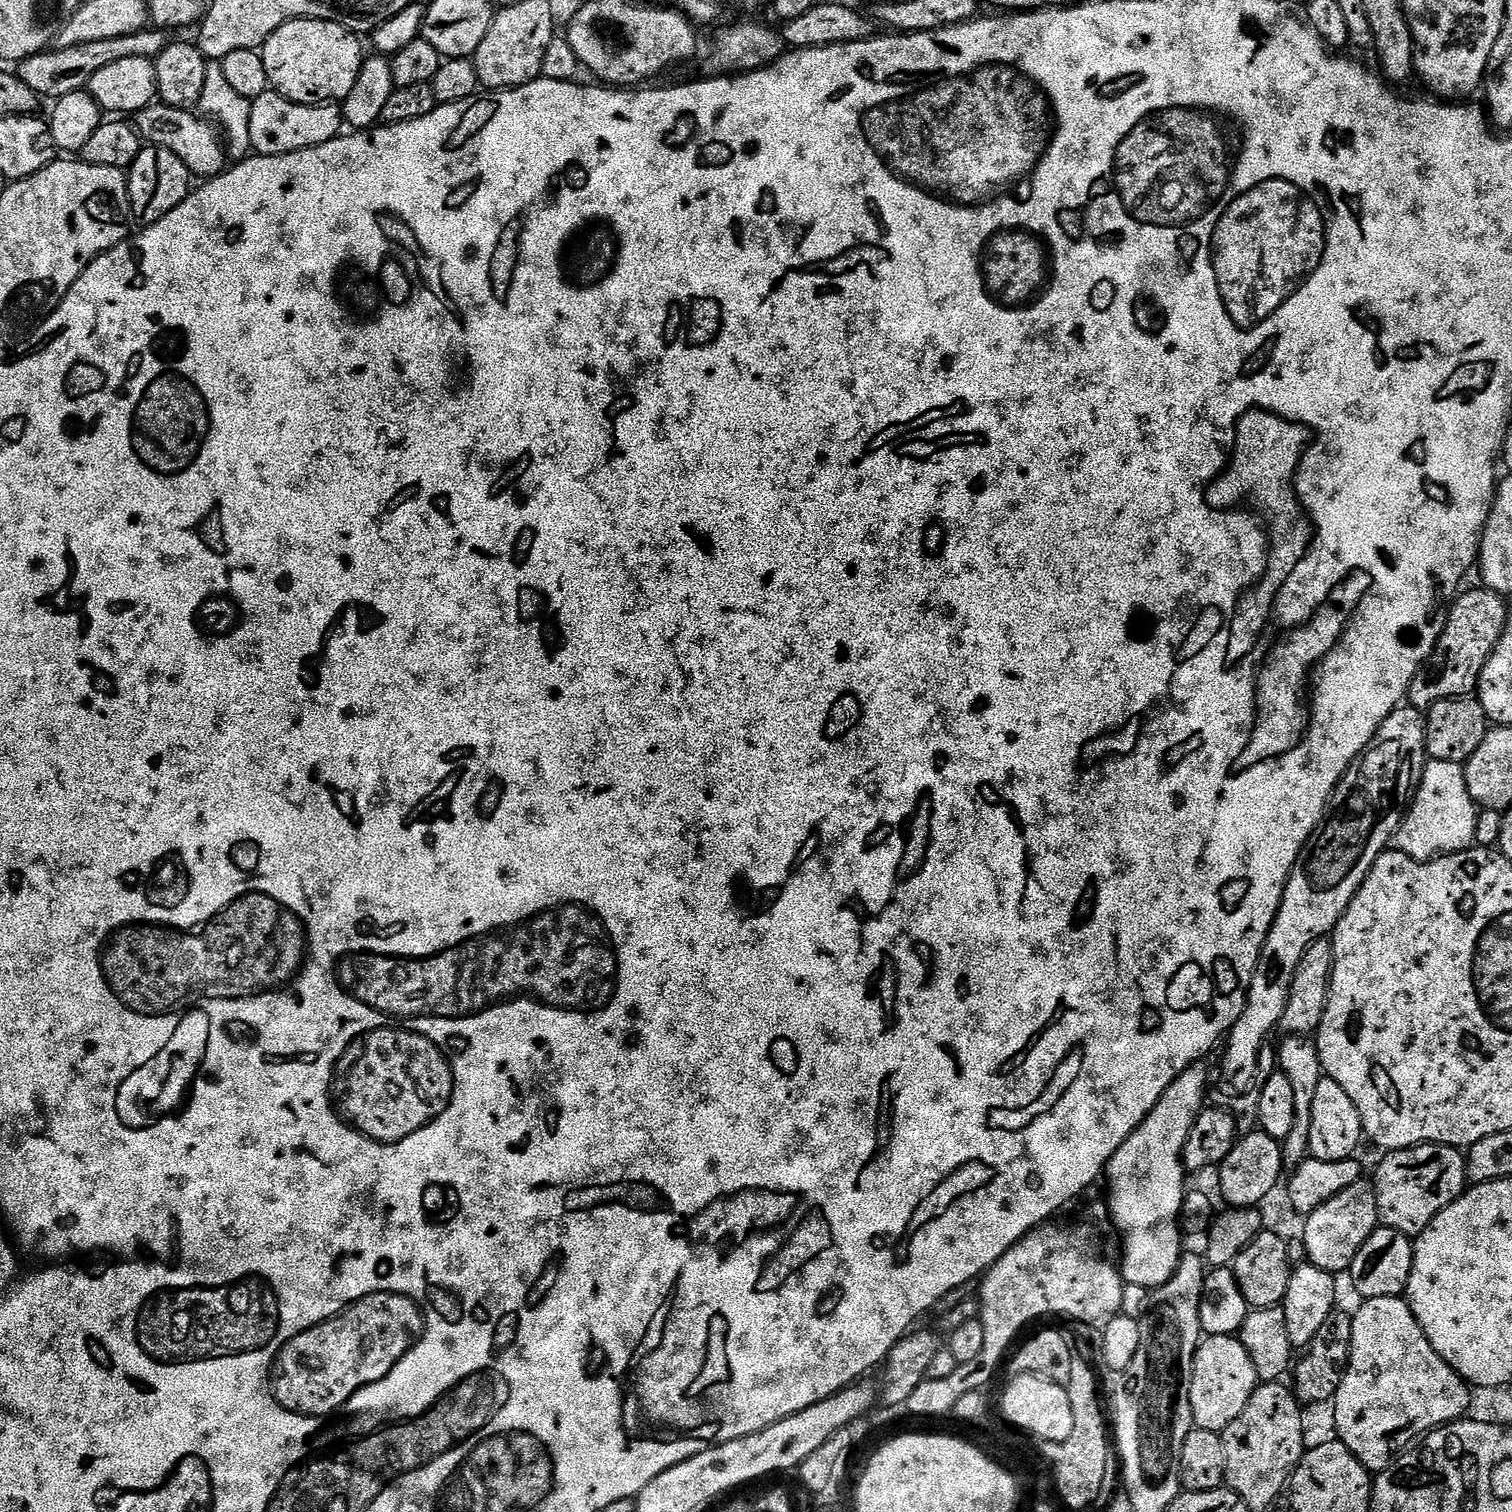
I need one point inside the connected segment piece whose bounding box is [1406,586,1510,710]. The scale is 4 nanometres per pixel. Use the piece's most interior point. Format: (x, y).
(1476, 619)

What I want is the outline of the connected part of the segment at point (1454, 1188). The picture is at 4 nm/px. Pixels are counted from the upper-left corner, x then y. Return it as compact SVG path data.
M1417 1144L1414 1148L1389 1151L1385 1156L1388 1157L1377 1166L1376 1176L1374 1175L1379 1223L1383 1227L1398 1230L1409 1238L1420 1236L1443 1208L1453 1204L1466 1191L1466 1156L1459 1148L1452 1148L1448 1144Z

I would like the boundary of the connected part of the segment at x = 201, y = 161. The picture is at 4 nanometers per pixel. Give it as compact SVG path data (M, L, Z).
M153 102L141 112L135 113L134 123L137 132L149 145L174 150L174 154L186 162L193 177L211 178L225 171L226 145L222 133L213 121L203 115L187 108L171 108L168 104Z

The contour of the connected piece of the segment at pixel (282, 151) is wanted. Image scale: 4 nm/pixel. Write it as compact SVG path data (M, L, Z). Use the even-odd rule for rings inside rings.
M269 90L252 101L250 110L250 142L257 156L285 156L337 139L345 127L344 113L336 102L327 104L295 104L275 90Z

